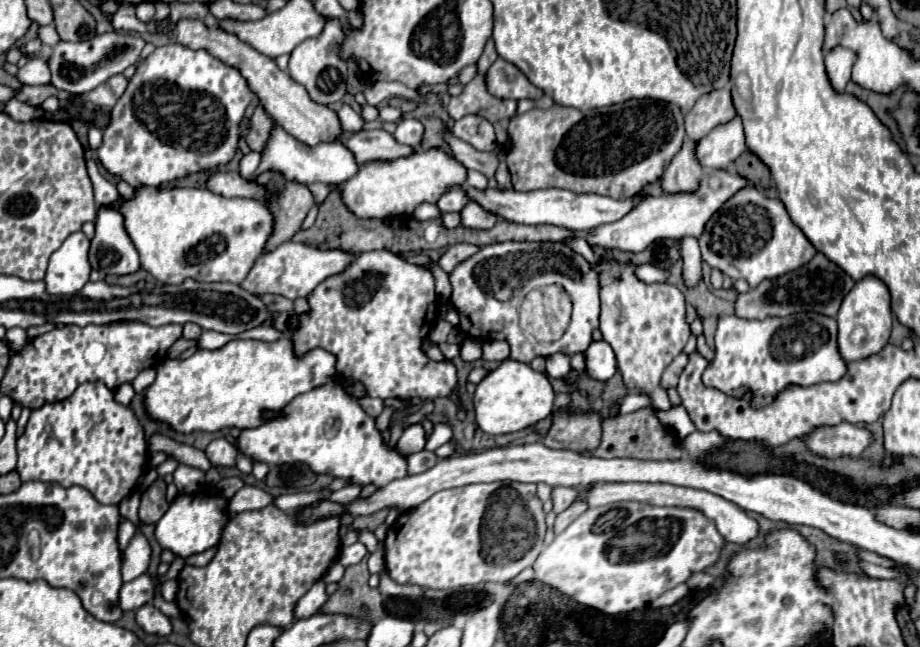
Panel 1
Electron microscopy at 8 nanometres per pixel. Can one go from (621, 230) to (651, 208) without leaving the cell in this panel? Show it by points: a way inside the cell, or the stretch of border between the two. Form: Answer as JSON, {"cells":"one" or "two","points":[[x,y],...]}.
{"cells":"one","points":[[635,218]]}

